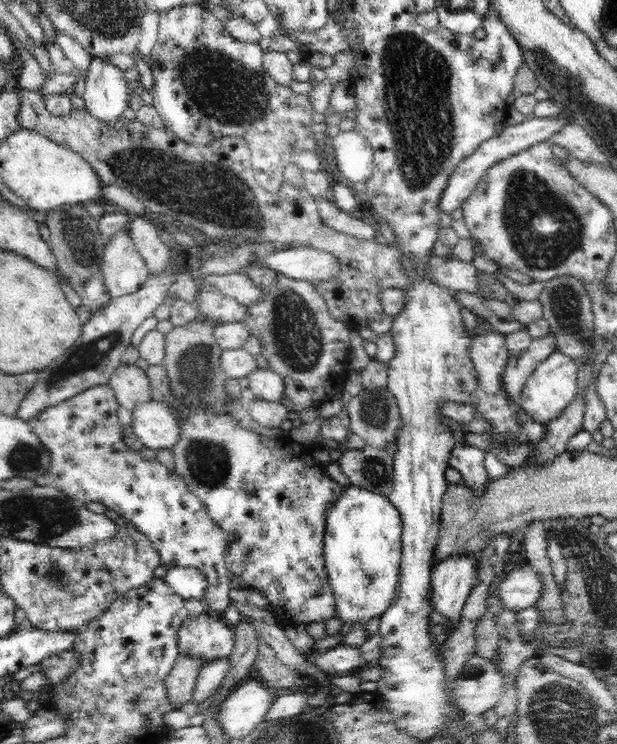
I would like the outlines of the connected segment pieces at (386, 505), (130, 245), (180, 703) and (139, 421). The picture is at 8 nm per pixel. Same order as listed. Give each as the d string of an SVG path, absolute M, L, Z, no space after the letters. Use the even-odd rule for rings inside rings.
M354 485L345 487L332 502L325 517L324 546L325 569L334 593L337 617L343 624L365 626L368 620L383 615L396 594L401 569L402 523L396 506L383 494Z
M128 226L106 242L101 271L111 299L135 293L143 286L149 275L148 265L136 249L132 234L128 233Z
M189 656L177 657L165 681L169 702L175 710L180 710L186 703L193 700L201 666L201 660L189 659Z
M150 400L132 410L131 428L136 440L154 451L172 449L180 440L180 427L164 402Z

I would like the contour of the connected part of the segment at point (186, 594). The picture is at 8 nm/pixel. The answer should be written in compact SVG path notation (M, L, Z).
M174 567L167 570L164 582L184 600L201 601L205 592L205 576L194 567Z

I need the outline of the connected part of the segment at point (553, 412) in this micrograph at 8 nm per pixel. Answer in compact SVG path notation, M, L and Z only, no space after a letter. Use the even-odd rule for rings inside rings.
M556 350L548 358L538 364L528 377L522 388L520 406L524 408L535 421L542 424L558 418L564 409L577 396L578 363L569 356Z

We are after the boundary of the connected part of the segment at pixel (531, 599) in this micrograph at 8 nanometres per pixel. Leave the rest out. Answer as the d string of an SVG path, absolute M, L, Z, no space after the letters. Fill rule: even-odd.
M528 563L523 567L510 569L505 579L495 586L504 609L521 611L534 606L542 594L542 577Z

